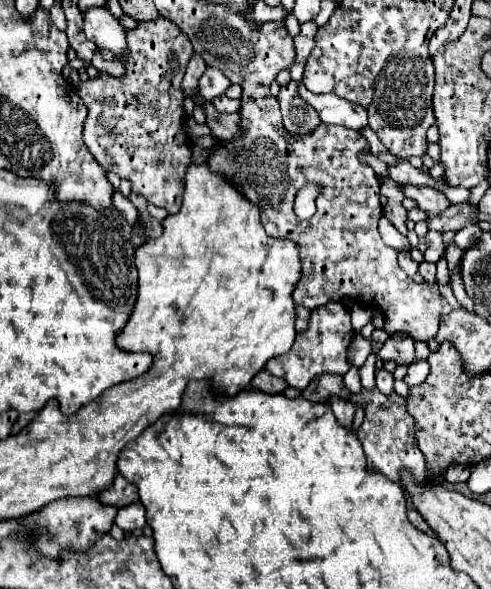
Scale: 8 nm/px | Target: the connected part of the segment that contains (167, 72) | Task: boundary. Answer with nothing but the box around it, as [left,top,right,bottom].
[78,16,194,214]

